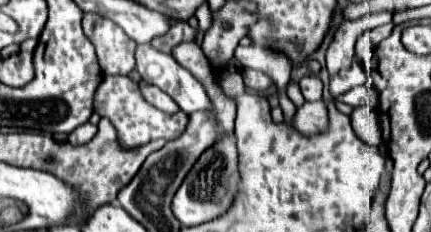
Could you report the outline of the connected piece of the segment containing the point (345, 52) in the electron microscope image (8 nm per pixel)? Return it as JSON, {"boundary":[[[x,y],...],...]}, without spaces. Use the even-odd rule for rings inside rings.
{"boundary":[[[363,17],[355,21],[345,21],[337,29],[335,39],[327,49],[327,69],[331,75],[337,73],[341,67],[351,67],[355,59],[355,43],[363,31],[365,31]]]}

